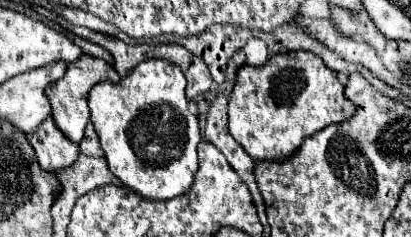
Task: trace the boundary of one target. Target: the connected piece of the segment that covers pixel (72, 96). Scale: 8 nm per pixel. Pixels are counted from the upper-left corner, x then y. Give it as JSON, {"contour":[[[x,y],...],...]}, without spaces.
{"contour":[[[83,54],[77,62],[71,62],[65,76],[51,82],[47,86],[47,96],[51,100],[51,114],[53,114],[53,120],[57,122],[59,130],[71,138],[71,142],[79,144],[81,138],[83,138],[83,132],[85,132],[85,126],[89,122],[89,106],[87,106],[87,92],[91,90],[91,86],[95,86],[97,82],[103,82],[103,80],[111,80],[111,82],[117,82],[121,80],[121,76],[113,70],[111,64],[107,64],[105,60],[101,58],[93,58],[89,54]]]}

